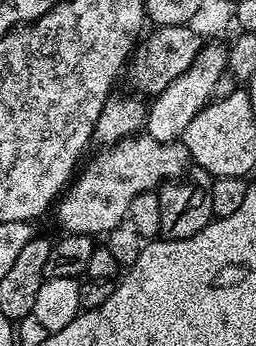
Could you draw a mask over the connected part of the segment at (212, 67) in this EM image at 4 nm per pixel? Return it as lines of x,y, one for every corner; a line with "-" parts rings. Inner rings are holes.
219,43
202,44
195,63
191,63
191,67
187,67
187,71
183,71
183,75
179,75
179,79
171,83
171,87
167,87
152,98
153,105
151,101
145,115
144,132
148,136
154,137
157,141
170,143
184,138
187,123
191,123
191,119
195,119
195,115
199,115
199,111
203,111
203,107
214,100
212,92
215,83
227,73
229,55
225,45
215,44

